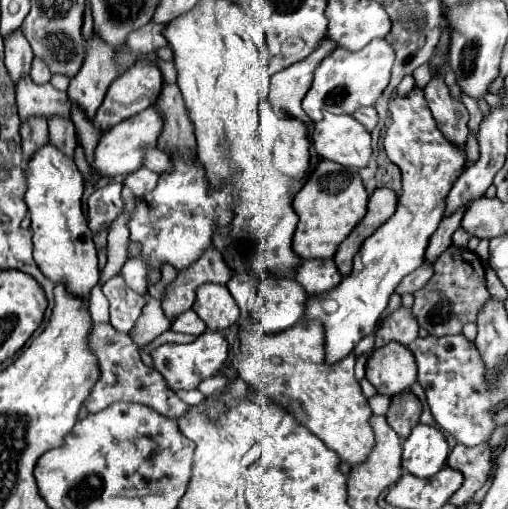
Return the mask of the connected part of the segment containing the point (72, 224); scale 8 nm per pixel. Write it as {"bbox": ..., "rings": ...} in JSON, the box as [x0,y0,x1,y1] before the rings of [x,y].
{"bbox":[25,144,99,300],"rings":[[[45,144],[25,166],[27,194],[25,202],[29,206],[31,232],[33,232],[33,258],[39,270],[55,284],[65,286],[71,296],[81,300],[91,298],[93,286],[99,282],[97,248],[93,242],[93,232],[89,232],[89,220],[83,214],[83,176],[75,162],[59,152],[55,146]]]}

